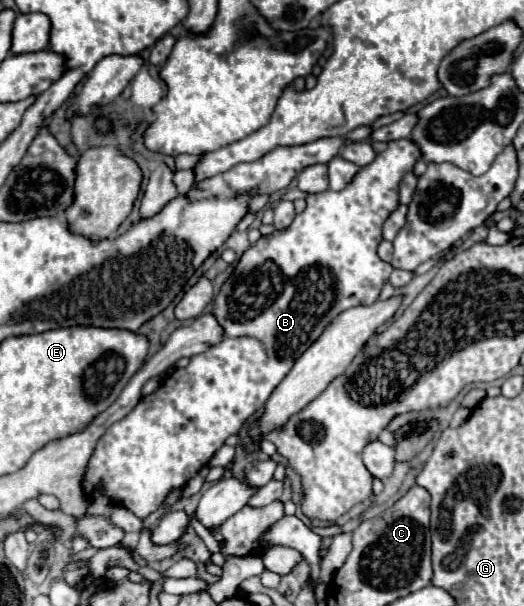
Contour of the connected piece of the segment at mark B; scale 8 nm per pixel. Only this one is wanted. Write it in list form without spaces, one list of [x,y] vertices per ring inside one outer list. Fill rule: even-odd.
[[[412,139],[390,141],[386,151],[362,167],[342,191],[308,195],[306,209],[296,215],[288,229],[262,237],[240,257],[232,277],[214,299],[214,315],[224,327],[224,337],[230,339],[192,357],[188,367],[174,371],[158,391],[142,397],[128,417],[102,435],[82,481],[86,495],[102,489],[112,501],[122,503],[136,517],[146,519],[170,489],[184,487],[224,445],[226,437],[238,433],[252,413],[268,401],[274,387],[292,369],[294,361],[320,337],[330,319],[350,307],[372,305],[378,299],[382,283],[394,269],[376,255],[376,247],[382,241],[382,223],[398,207],[398,183],[404,173],[412,171],[416,159],[420,159],[420,149],[412,145]]]

